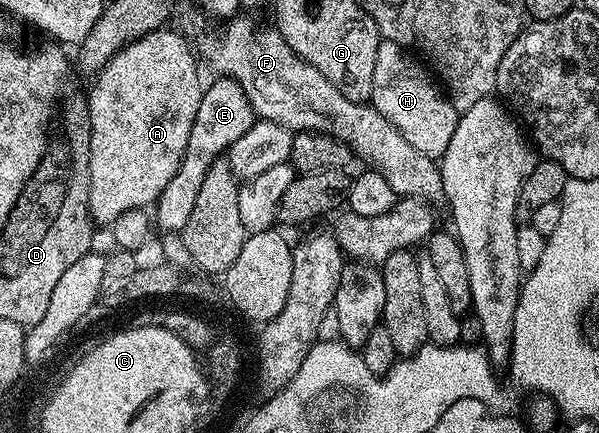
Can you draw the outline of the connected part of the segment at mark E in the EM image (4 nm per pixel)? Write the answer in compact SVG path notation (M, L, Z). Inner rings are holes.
M217 77L214 80L210 87L208 84L201 92L199 113L195 113L195 125L191 125L191 137L187 137L187 149L183 153L183 161L179 165L175 177L171 177L171 181L167 181L167 189L163 189L163 193L157 198L155 204L156 226L158 223L163 229L162 232L165 233L184 231L187 221L191 217L191 209L195 209L195 197L199 193L199 185L203 185L203 177L207 173L207 169L211 169L214 161L222 158L228 152L229 147L235 145L235 141L239 141L239 137L243 137L243 133L247 133L247 129L251 129L251 125L255 121L251 101L247 101L247 93L243 93L237 80L224 77Z

